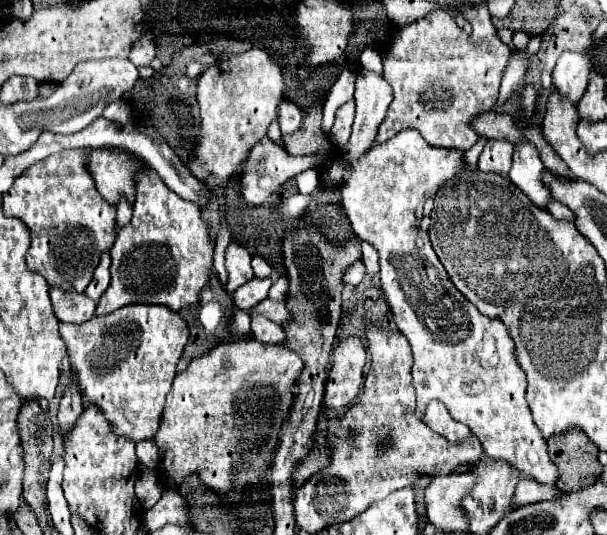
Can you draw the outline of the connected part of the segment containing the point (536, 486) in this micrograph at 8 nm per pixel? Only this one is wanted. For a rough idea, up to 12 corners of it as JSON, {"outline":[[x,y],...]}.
{"outline":[[520,472],[514,504],[558,500],[560,488],[544,486]]}

